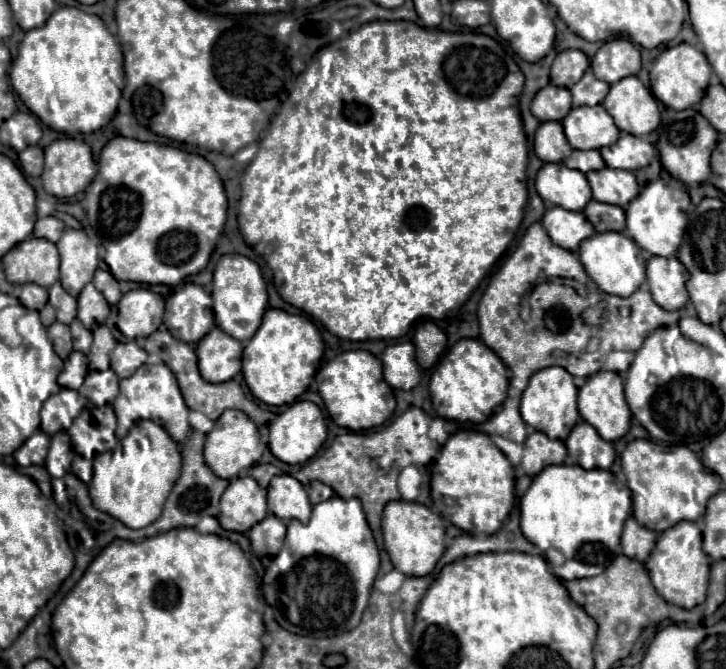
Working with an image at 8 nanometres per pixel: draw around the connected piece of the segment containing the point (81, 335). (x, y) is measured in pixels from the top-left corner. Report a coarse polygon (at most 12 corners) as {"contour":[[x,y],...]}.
{"contour":[[78,319],[70,323],[74,349],[88,353],[92,331]]}

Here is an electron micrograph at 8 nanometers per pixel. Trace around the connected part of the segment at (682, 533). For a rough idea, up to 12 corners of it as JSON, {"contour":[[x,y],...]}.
{"contour":[[696,523],[660,533],[644,567],[658,595],[692,609],[710,559]]}

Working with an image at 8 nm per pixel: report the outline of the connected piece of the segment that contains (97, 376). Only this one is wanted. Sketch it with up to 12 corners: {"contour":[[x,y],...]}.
{"contour":[[112,369],[90,371],[78,390],[88,408],[110,405],[118,395]]}

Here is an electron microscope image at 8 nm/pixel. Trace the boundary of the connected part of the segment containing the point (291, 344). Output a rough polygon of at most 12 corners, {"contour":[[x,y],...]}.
{"contour":[[268,309],[242,355],[252,395],[294,403],[324,343],[300,315]]}

